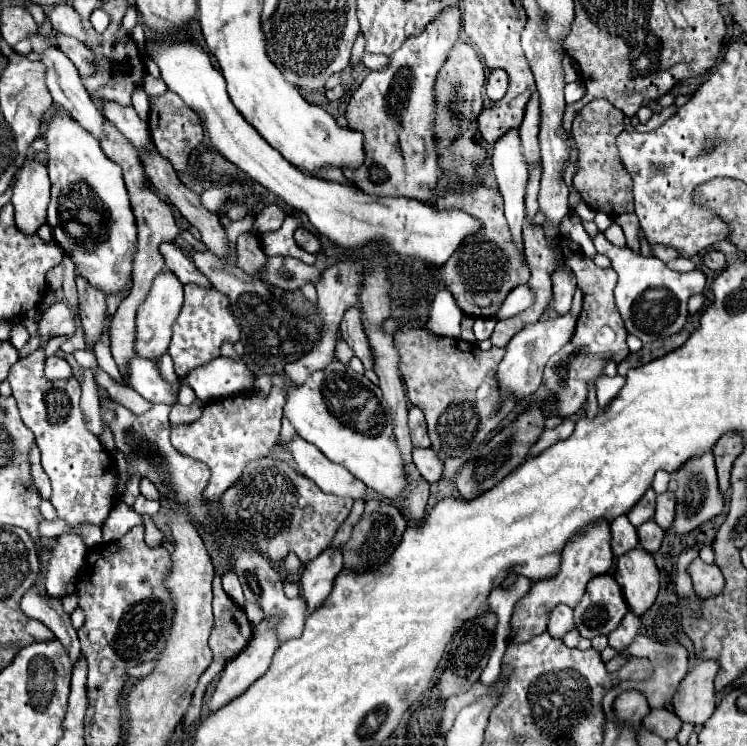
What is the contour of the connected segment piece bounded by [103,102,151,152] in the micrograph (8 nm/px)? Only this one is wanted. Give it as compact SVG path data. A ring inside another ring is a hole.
M107 102L103 106L103 112L105 112L105 118L111 120L117 130L137 148L137 152L143 152L145 148L149 148L149 126L147 122L139 120L137 112L129 106L119 106L119 104L113 104L113 102Z

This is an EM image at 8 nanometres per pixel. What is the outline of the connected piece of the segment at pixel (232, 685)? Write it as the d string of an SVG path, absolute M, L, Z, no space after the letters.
M261 622L255 632L251 644L245 648L245 652L239 654L233 662L225 666L221 672L221 678L215 686L213 696L207 700L209 712L215 712L235 698L239 698L259 676L269 668L273 652L279 648L279 642L275 634L269 630L267 622Z

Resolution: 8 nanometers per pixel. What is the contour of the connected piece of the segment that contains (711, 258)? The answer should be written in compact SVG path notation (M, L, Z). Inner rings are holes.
M707 252L705 254L705 264L707 264L707 268L711 268L715 272L721 272L721 270L727 268L727 260L725 260L723 252Z

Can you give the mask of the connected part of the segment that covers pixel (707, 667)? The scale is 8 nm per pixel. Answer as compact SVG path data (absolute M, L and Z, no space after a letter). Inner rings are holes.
M701 660L687 672L673 696L673 712L683 722L693 722L699 726L711 718L715 712L713 680L717 672L719 662L715 660Z

